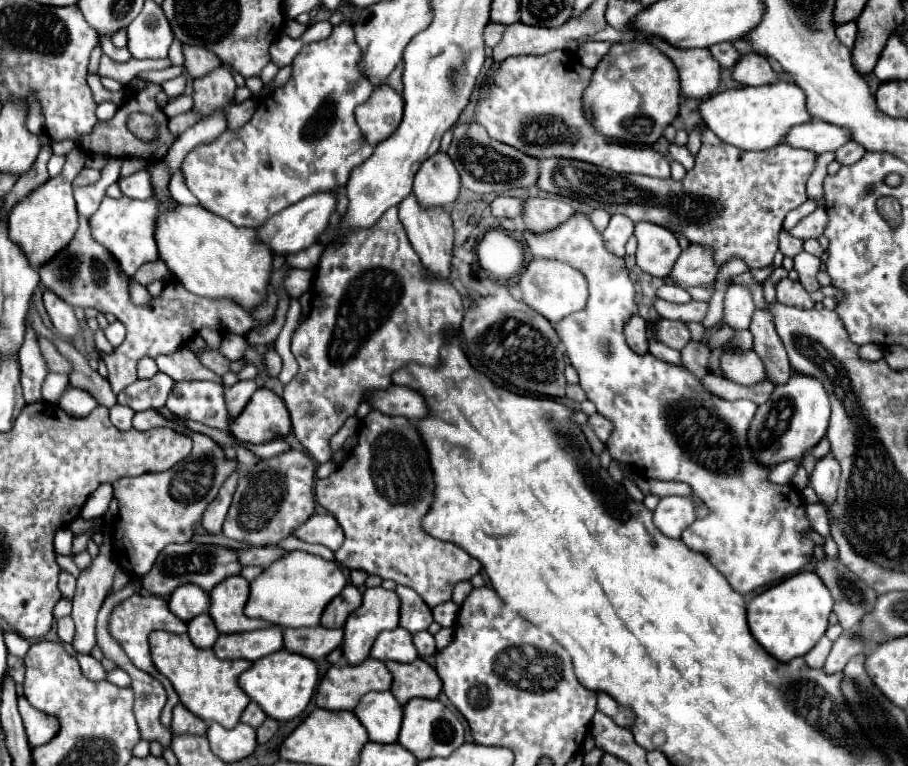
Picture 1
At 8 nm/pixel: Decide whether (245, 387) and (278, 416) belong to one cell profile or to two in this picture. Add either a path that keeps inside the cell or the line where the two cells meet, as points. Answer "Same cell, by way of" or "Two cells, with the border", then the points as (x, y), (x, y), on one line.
Two cells, with the border (230, 418), (238, 416), (243, 411), (243, 408), (247, 405), (247, 402), (250, 402), (251, 396), (253, 396), (253, 394), (258, 390), (258, 388)

